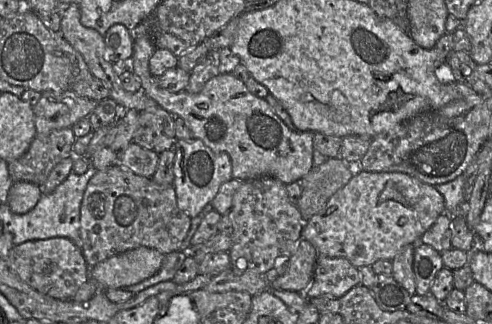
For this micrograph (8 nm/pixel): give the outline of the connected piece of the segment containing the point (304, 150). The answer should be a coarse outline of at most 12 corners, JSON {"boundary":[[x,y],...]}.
{"boundary":[[143,20],[142,90],[193,138],[227,153],[234,179],[287,185],[311,171],[313,132],[291,131],[233,74],[198,94],[161,88]]}

